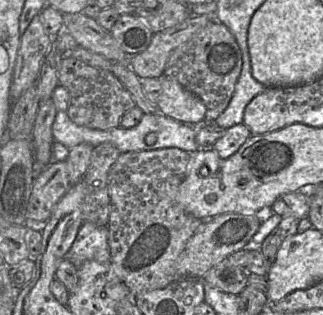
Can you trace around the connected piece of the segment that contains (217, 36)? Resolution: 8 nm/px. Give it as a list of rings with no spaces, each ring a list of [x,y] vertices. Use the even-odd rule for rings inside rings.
[[[214,21],[171,53],[164,75],[200,98],[206,107],[204,121],[212,124],[228,106],[241,68],[242,54],[235,37],[224,24]]]

